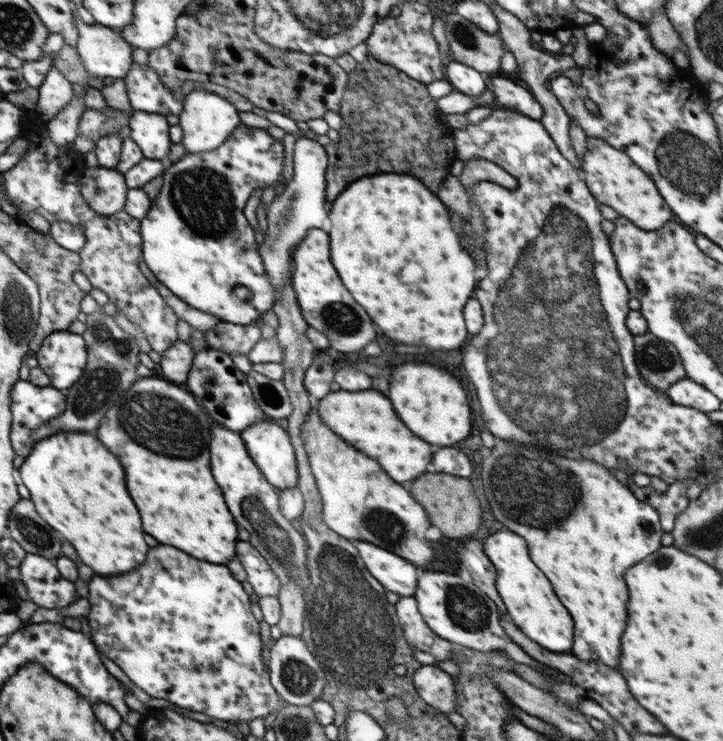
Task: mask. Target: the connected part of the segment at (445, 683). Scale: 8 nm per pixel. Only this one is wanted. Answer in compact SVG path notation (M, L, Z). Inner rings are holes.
M422 665L413 673L413 686L419 697L441 713L454 713L456 689L453 677L436 665Z

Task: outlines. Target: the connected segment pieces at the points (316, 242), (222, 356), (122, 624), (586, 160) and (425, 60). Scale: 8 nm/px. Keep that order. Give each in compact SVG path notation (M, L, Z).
M323 228L308 229L293 254L292 286L304 320L330 341L330 355L335 352L359 352L376 338L374 324L364 308L350 296L330 262L330 238Z
M206 348L195 353L185 384L188 387L187 391L205 408L212 421L225 426L228 430L240 433L255 422L270 420L258 406L248 385L247 374L234 365L231 355L226 352Z
M156 546L148 552L146 562L128 574L121 574L108 578L108 575L94 576L88 582L90 589L90 614L88 614L88 626L90 626L90 634L95 640L96 649L115 662L124 674L130 678L138 688L141 688L154 698L163 698L169 700L172 704L194 712L202 712L208 716L216 717L218 720L227 723L238 723L244 721L250 723L254 719L264 719L273 710L279 710L280 698L276 689L272 686L270 673L268 668L264 666L262 660L262 636L260 635L259 623L254 618L251 610L251 601L249 595L244 591L241 582L233 577L232 572L226 565L219 565L211 562L200 562L188 554L184 554L182 550L176 550L174 546Z
M587 138L587 144L581 164L585 174L582 178L599 204L610 206L642 230L656 230L672 220L672 211L654 182L624 151L612 148L602 138Z
M404 1L401 10L399 16L387 16L373 26L372 34L365 40L368 42L368 53L425 85L444 79L445 59L441 57L438 42L432 35L430 9L417 1Z

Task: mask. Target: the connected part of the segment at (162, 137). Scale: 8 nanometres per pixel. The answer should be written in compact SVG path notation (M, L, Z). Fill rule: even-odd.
M134 111L126 133L138 144L143 158L162 160L169 156L172 142L169 124L164 115Z

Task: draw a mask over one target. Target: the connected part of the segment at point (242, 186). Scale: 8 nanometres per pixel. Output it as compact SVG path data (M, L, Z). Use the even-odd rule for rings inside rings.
M241 125L234 129L230 138L228 138L228 140L220 147L216 148L216 150L196 154L187 153L178 160L178 162L173 163L170 168L164 172L162 188L157 196L151 201L151 207L149 208L148 214L146 214L146 218L141 220L140 225L143 260L158 281L164 284L166 288L169 288L178 298L181 298L186 302L186 304L192 305L192 308L214 315L217 319L227 323L242 325L250 324L251 322L262 319L262 316L266 311L272 310L273 304L277 300L275 297L275 288L271 285L269 276L266 274L264 261L260 254L258 254L258 245L256 243L254 229L252 229L250 223L248 223L243 210L246 201L252 196L252 193L255 192L255 190L260 189L263 191L267 187L275 187L279 183L284 184L284 174L282 174L283 168L283 142L278 142L276 138L272 138L272 136L266 132L266 129L248 128L248 126L245 125ZM235 286L244 286L244 288L248 288L250 297L245 301L238 299L238 297L234 295Z

